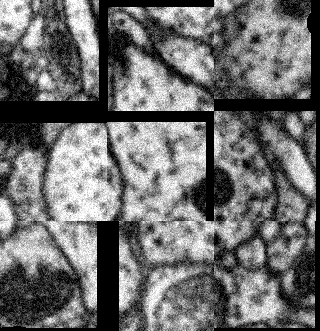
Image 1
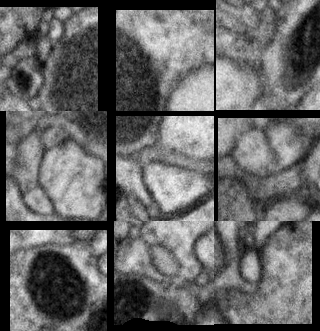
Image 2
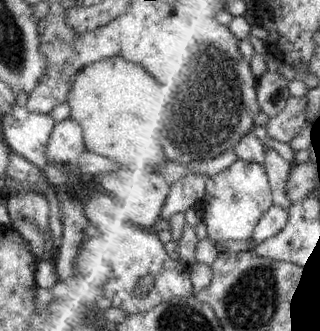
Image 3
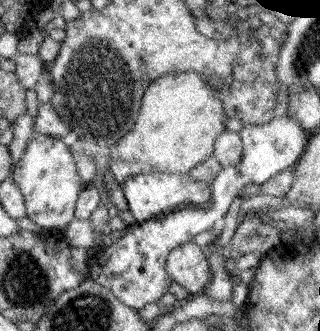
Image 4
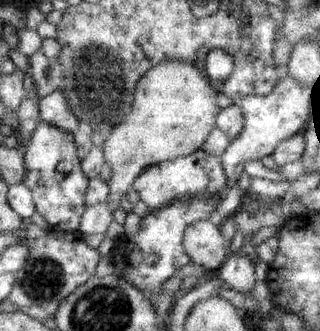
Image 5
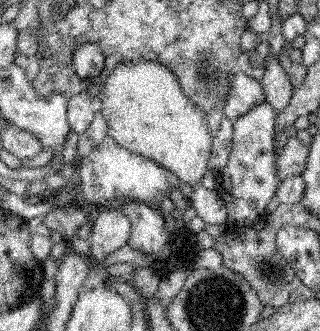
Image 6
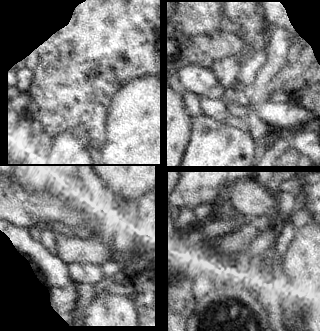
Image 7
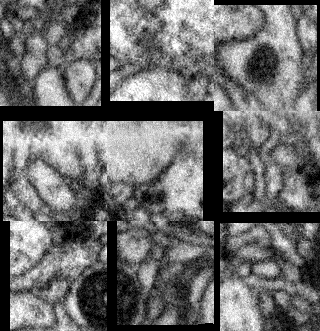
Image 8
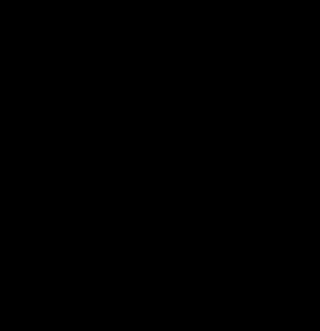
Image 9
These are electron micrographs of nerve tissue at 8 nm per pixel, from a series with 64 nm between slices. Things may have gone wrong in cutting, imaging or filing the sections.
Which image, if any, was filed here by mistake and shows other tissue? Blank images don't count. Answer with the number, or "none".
1

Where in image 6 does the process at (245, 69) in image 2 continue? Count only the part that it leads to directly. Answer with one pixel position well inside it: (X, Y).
(146, 112)

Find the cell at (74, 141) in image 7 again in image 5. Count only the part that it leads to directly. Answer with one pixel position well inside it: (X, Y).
(53, 109)

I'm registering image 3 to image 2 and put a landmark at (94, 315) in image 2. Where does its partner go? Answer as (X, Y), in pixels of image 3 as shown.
(212, 328)

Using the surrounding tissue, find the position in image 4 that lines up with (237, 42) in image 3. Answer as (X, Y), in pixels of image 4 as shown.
(68, 27)

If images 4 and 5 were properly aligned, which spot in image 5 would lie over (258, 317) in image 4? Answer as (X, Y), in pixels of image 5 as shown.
(281, 291)

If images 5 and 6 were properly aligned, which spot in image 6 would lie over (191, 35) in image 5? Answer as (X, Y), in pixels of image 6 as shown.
(115, 30)

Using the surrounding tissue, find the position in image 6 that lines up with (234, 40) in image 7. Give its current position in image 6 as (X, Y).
(30, 97)

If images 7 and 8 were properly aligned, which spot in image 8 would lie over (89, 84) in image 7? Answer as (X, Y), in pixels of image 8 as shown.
(140, 39)

